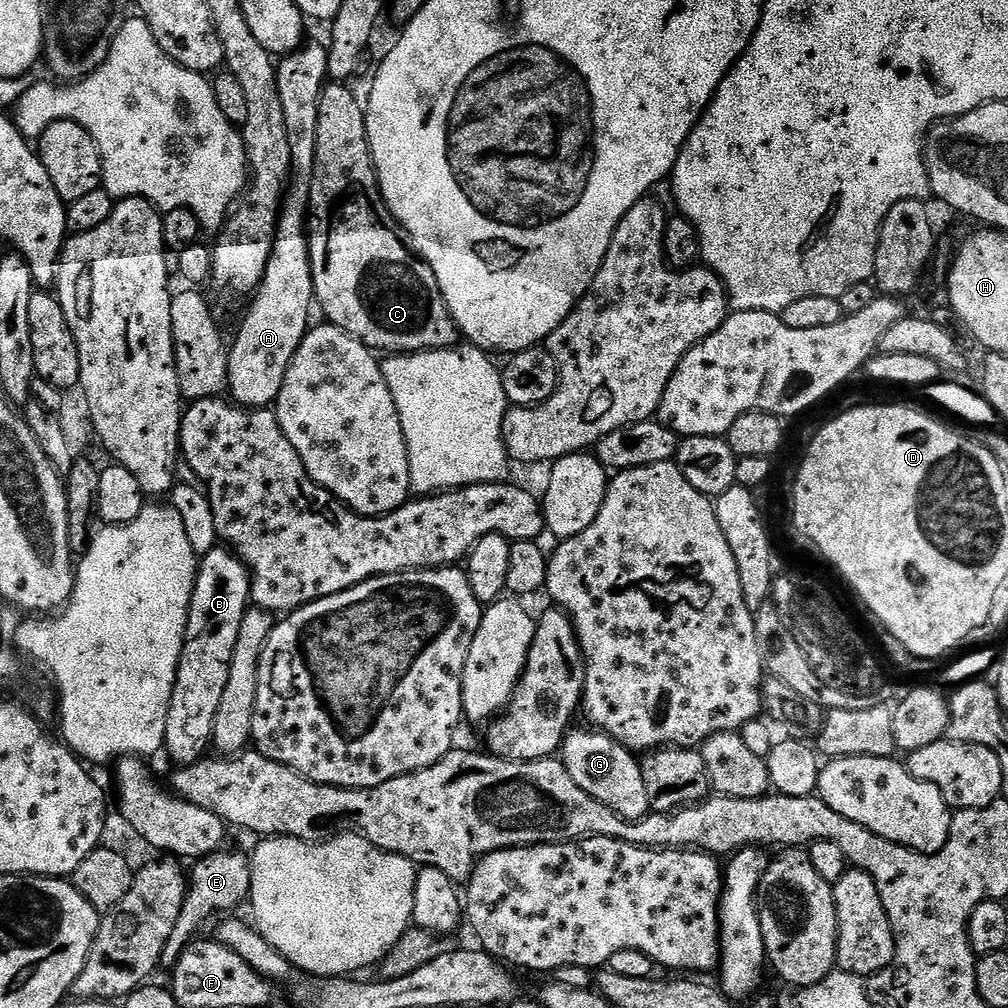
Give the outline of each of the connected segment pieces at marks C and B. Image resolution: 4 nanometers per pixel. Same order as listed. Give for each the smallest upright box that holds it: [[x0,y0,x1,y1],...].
[[307,82,462,354],[163,546,252,766]]

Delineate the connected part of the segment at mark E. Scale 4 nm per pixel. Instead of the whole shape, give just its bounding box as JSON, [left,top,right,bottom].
[160,850,252,969]

